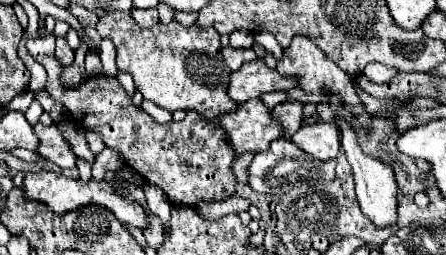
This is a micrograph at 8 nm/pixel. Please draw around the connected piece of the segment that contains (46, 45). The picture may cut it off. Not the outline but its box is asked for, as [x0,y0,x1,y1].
[25,27,239,207]

